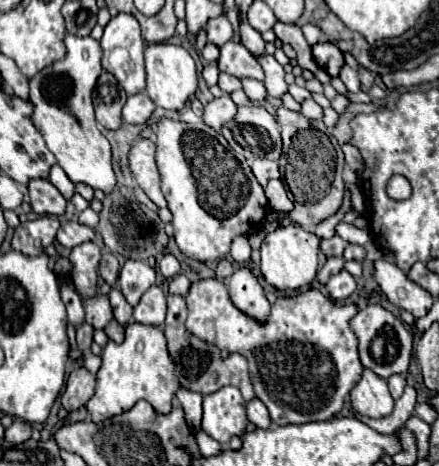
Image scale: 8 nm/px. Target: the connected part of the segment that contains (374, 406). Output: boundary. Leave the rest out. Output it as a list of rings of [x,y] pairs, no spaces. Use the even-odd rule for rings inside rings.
[[[364,369],[360,381],[350,391],[352,407],[360,415],[368,417],[386,417],[394,409],[394,399],[388,391],[388,383],[374,375],[374,371]]]

